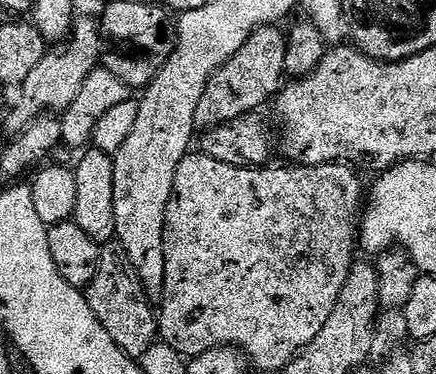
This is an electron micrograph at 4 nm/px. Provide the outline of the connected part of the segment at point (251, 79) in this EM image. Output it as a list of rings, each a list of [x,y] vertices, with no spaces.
[[[279,26],[259,27],[252,36],[246,41],[246,45],[242,45],[242,49],[238,49],[238,53],[234,53],[234,57],[230,57],[223,65],[215,71],[210,77],[210,81],[206,85],[206,89],[202,93],[202,101],[198,101],[198,113],[196,114],[196,126],[200,129],[217,127],[223,123],[229,123],[235,119],[243,119],[246,115],[259,112],[259,107],[264,102],[275,100],[276,96],[282,90],[282,84],[285,82],[286,76],[286,45],[288,40],[283,30],[279,31]]]

